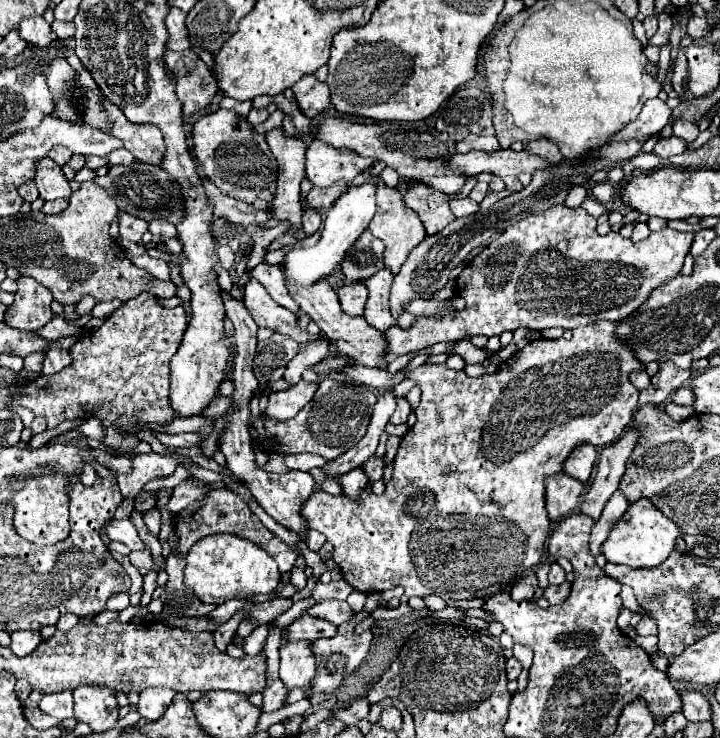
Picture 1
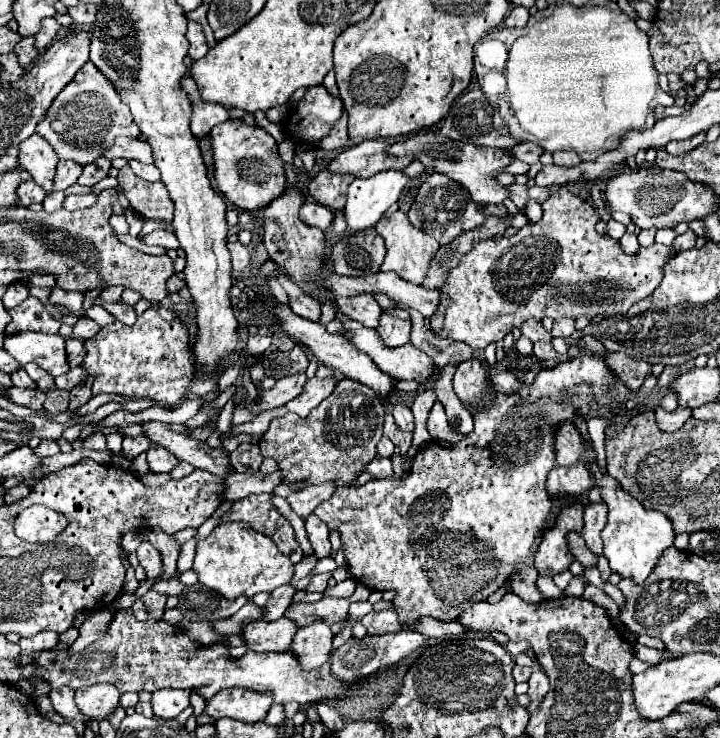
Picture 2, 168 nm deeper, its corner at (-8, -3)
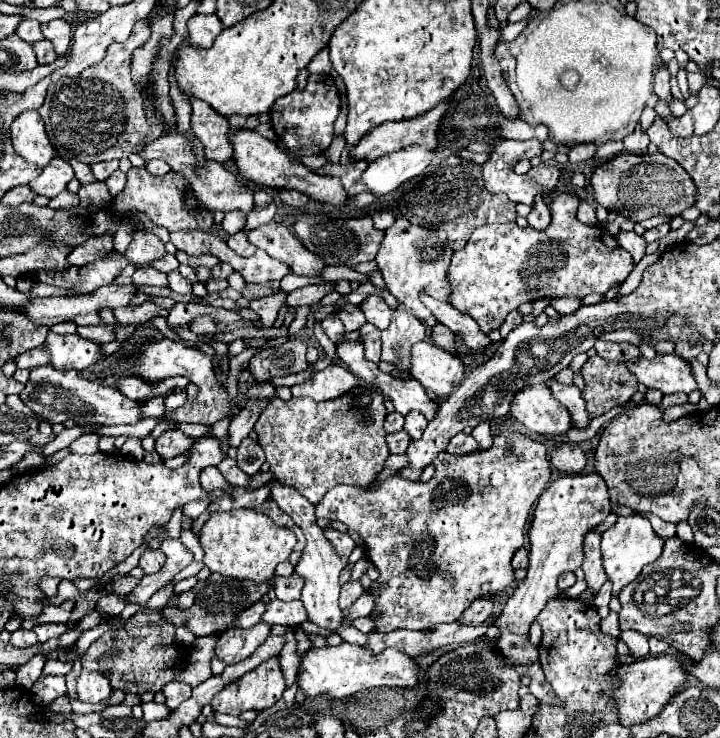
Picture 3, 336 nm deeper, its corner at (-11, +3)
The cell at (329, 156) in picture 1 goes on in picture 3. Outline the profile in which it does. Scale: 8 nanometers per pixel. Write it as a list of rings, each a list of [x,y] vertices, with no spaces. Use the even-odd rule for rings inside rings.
[[[442,101],[440,105],[436,105],[434,109],[430,109],[428,113],[416,119],[384,123],[372,129],[368,135],[364,135],[362,141],[350,149],[350,155],[356,161],[374,163],[376,159],[394,153],[398,149],[404,149],[408,145],[424,145],[428,149],[434,149],[436,131],[446,109],[448,109],[448,101]]]

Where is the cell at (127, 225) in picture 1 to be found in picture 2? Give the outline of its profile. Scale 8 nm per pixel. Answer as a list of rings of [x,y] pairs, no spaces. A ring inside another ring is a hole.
[[[157,229],[153,233],[149,233],[145,239],[143,239],[145,245],[161,245],[165,249],[177,249],[177,237],[175,233],[171,231],[165,231],[165,229]]]

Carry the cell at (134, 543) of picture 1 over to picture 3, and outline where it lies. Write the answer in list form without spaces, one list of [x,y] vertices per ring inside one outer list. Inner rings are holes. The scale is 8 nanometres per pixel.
[[[146,549],[140,557],[140,567],[146,575],[150,575],[150,573],[158,573],[164,561],[166,561],[166,555],[160,549]]]

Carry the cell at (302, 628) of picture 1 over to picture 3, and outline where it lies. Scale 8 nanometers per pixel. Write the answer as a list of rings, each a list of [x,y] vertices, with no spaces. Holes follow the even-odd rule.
[[[258,623],[248,629],[232,627],[220,635],[220,641],[216,645],[216,657],[220,657],[226,665],[234,665],[246,657],[250,657],[268,637],[270,637],[270,625]]]

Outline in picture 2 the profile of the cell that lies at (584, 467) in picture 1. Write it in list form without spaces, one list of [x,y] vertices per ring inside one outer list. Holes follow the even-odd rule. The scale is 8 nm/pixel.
[[[571,421],[561,423],[561,427],[557,427],[557,465],[573,465],[575,461],[579,461],[581,457],[581,443],[583,437],[581,433],[573,427]]]

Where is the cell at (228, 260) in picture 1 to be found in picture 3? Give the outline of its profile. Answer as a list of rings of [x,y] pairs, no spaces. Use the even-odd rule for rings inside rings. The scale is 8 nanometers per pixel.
[[[244,231],[230,235],[230,237],[226,239],[226,243],[228,243],[228,247],[230,247],[234,253],[238,253],[240,257],[250,257],[250,255],[256,251],[256,247],[248,241],[248,235],[246,235]]]

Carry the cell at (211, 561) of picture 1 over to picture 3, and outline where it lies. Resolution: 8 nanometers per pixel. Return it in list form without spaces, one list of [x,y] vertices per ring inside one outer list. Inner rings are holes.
[[[232,509],[226,513],[212,513],[200,533],[200,545],[204,549],[204,565],[212,573],[220,573],[232,579],[252,579],[256,583],[270,581],[274,567],[288,561],[296,537],[290,529],[274,525],[274,521],[252,509]]]

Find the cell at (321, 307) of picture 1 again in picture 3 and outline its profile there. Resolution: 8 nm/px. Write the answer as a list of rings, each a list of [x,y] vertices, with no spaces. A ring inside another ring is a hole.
[[[418,341],[416,345],[412,345],[410,351],[410,375],[418,379],[424,389],[436,393],[438,397],[448,397],[456,389],[456,385],[460,385],[460,381],[464,379],[464,363],[430,341]]]

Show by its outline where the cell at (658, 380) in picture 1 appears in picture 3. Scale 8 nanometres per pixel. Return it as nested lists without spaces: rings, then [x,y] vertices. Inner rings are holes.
[[[682,341],[675,344],[675,354],[687,361],[696,358],[701,352],[701,345],[690,345]]]

